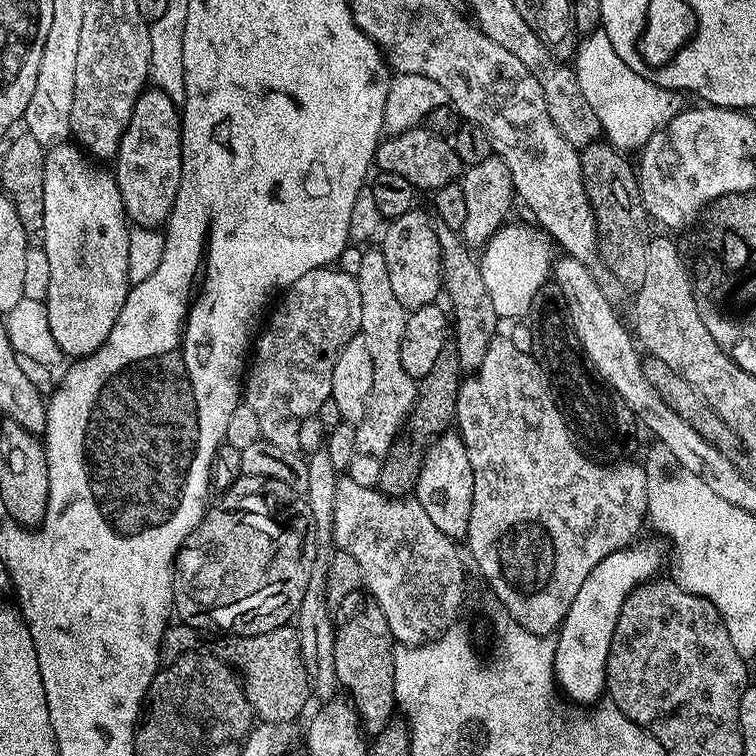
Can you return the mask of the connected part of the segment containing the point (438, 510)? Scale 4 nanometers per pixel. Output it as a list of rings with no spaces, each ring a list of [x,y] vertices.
[[[447,430],[440,433],[432,440],[424,453],[424,461],[421,462],[421,470],[417,476],[414,489],[414,498],[426,510],[426,514],[452,540],[463,541],[468,535],[470,526],[470,506],[474,498],[474,470],[470,470],[470,457],[466,454],[466,446],[462,442],[460,433],[455,430]]]

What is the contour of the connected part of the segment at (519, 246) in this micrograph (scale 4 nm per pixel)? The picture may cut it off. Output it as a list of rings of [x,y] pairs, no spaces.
[[[505,223],[503,228],[499,228],[488,239],[488,243],[484,245],[478,256],[487,293],[494,302],[494,309],[497,310],[499,319],[504,322],[506,320],[516,322],[531,313],[534,298],[539,294],[540,289],[549,283],[550,271],[554,263],[553,245],[535,227],[532,229],[524,224],[512,223]]]

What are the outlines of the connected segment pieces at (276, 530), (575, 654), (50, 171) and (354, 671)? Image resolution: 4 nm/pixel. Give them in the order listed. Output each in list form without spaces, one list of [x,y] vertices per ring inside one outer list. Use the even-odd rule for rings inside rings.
[[[241,475],[217,499],[220,501],[205,511],[200,525],[189,534],[176,555],[172,607],[175,615],[192,628],[217,628],[217,633],[233,636],[261,636],[285,627],[300,609],[316,561],[316,525],[303,503],[272,512],[271,506],[260,497],[260,488],[262,481],[257,476]]]
[[[633,543],[620,548],[614,554],[602,558],[578,589],[570,610],[561,622],[555,637],[556,653],[554,670],[561,693],[564,692],[576,706],[592,706],[605,695],[606,658],[610,654],[610,642],[614,638],[614,626],[618,626],[618,614],[626,598],[640,584],[657,579],[664,556],[656,544]]]
[[[75,143],[51,145],[44,153],[44,227],[42,246],[50,258],[50,290],[44,299],[50,334],[65,357],[83,358],[94,354],[114,330],[118,314],[128,297],[128,259],[130,221],[124,214],[118,182],[107,167],[93,162]]]
[[[369,606],[364,608],[361,612],[356,612],[344,625],[339,625],[336,628],[336,637],[334,638],[334,670],[336,671],[336,683],[341,689],[345,688],[347,699],[350,701],[353,708],[355,708],[359,716],[359,725],[369,737],[375,738],[376,735],[385,728],[387,724],[391,724],[394,719],[394,713],[397,711],[396,695],[394,694],[394,654],[392,653],[394,647],[394,641],[390,634],[390,626],[386,622],[386,618],[382,614],[382,610],[375,606]]]

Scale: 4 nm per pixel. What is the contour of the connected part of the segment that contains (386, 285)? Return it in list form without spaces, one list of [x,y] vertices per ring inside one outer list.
[[[368,246],[362,251],[362,266],[358,266],[356,281],[362,298],[362,322],[359,335],[370,350],[370,363],[374,366],[374,382],[370,385],[370,398],[366,414],[356,425],[356,451],[371,456],[385,457],[397,442],[408,416],[415,406],[417,381],[402,367],[402,334],[406,334],[408,312],[394,298],[390,274],[386,271],[386,258],[379,247]]]

